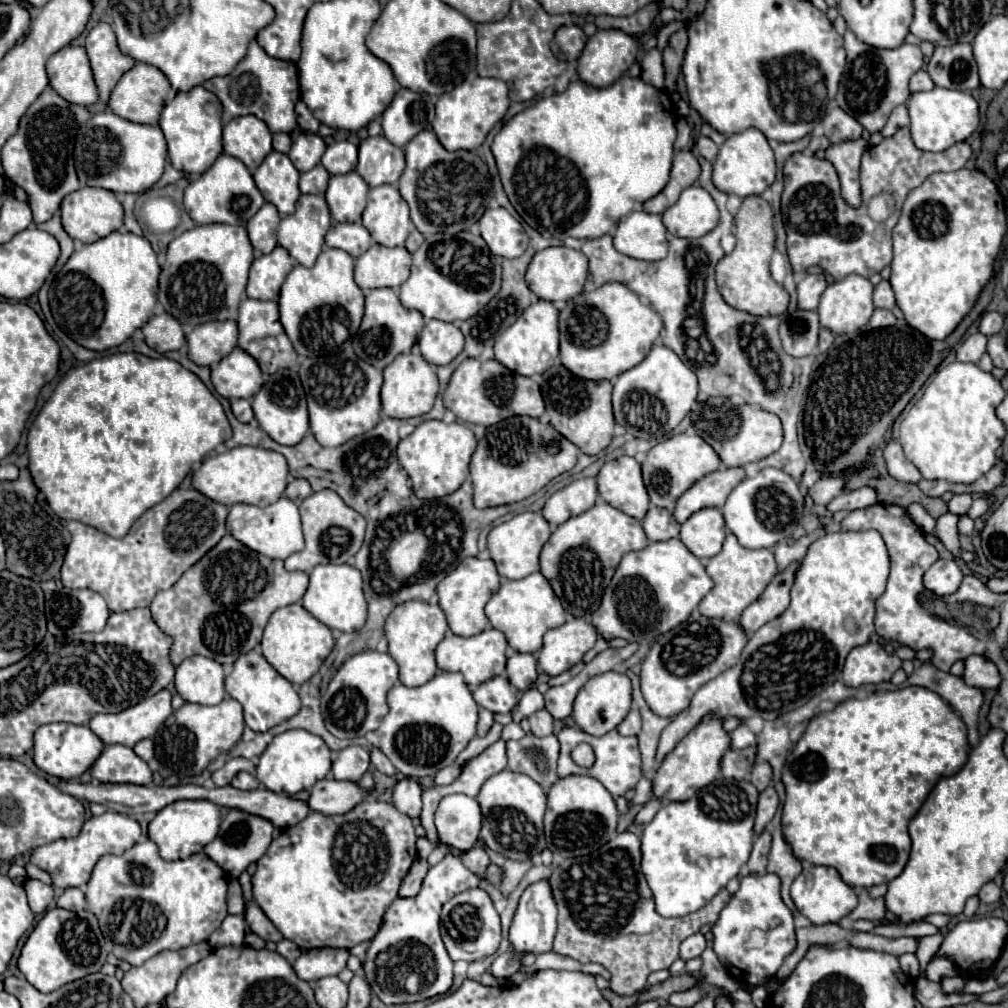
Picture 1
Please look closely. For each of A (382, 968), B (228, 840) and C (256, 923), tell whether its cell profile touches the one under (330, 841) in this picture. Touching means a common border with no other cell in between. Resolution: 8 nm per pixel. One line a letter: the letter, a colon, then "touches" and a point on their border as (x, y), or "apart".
A: touches (382, 917)
B: touches (265, 850)
C: touches (268, 918)

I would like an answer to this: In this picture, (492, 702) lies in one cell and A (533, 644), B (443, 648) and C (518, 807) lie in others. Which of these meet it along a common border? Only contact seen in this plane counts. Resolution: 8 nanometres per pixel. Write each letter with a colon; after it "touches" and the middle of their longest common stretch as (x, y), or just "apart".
A: apart
B: touches (487, 680)
C: apart

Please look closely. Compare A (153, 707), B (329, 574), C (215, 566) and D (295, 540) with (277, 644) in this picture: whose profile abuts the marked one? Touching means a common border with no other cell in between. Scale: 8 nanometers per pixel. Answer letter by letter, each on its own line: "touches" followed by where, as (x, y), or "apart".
A: apart
B: touches (315, 618)
C: touches (269, 618)
D: apart

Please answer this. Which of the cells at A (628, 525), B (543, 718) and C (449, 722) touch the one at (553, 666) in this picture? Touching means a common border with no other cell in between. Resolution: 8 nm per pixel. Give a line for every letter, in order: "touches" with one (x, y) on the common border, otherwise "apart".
A: touches (580, 618)
B: apart
C: apart

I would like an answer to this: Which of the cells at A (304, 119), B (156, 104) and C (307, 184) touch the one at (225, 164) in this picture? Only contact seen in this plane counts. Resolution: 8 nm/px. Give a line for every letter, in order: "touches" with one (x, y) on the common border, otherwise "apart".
A: apart
B: apart
C: apart

